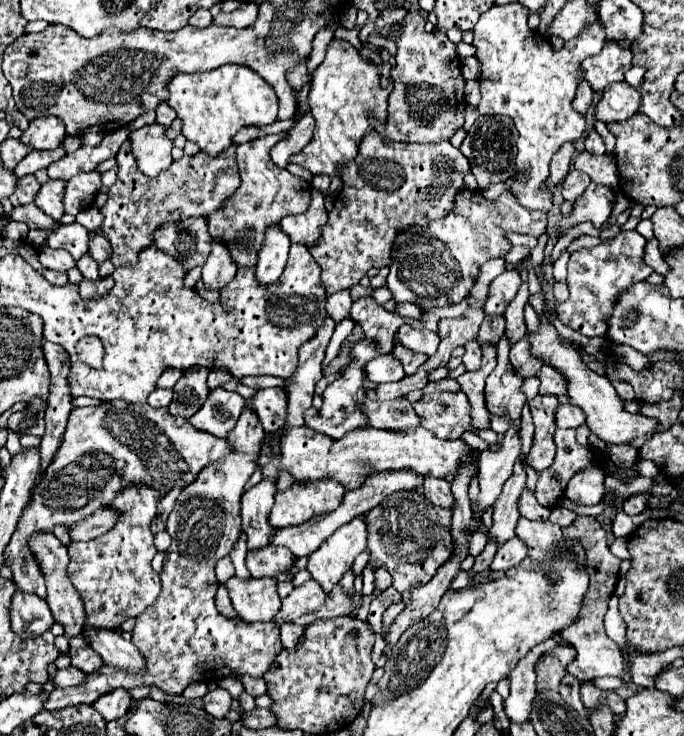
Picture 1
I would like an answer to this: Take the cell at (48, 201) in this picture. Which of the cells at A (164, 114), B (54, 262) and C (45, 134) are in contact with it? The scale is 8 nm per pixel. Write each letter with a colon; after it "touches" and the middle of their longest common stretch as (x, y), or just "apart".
A: apart
B: apart
C: apart

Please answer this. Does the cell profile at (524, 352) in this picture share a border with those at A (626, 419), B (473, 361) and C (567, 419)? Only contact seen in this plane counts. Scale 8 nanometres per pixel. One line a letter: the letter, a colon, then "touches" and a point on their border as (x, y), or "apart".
A: touches (532, 350)
B: apart
C: apart

